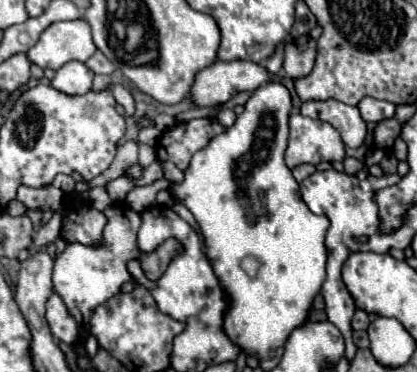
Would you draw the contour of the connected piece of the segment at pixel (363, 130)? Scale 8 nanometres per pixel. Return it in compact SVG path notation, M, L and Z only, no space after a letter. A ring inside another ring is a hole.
M307 101L301 105L301 115L331 123L347 147L361 147L367 137L367 123L361 119L357 107L341 101Z

